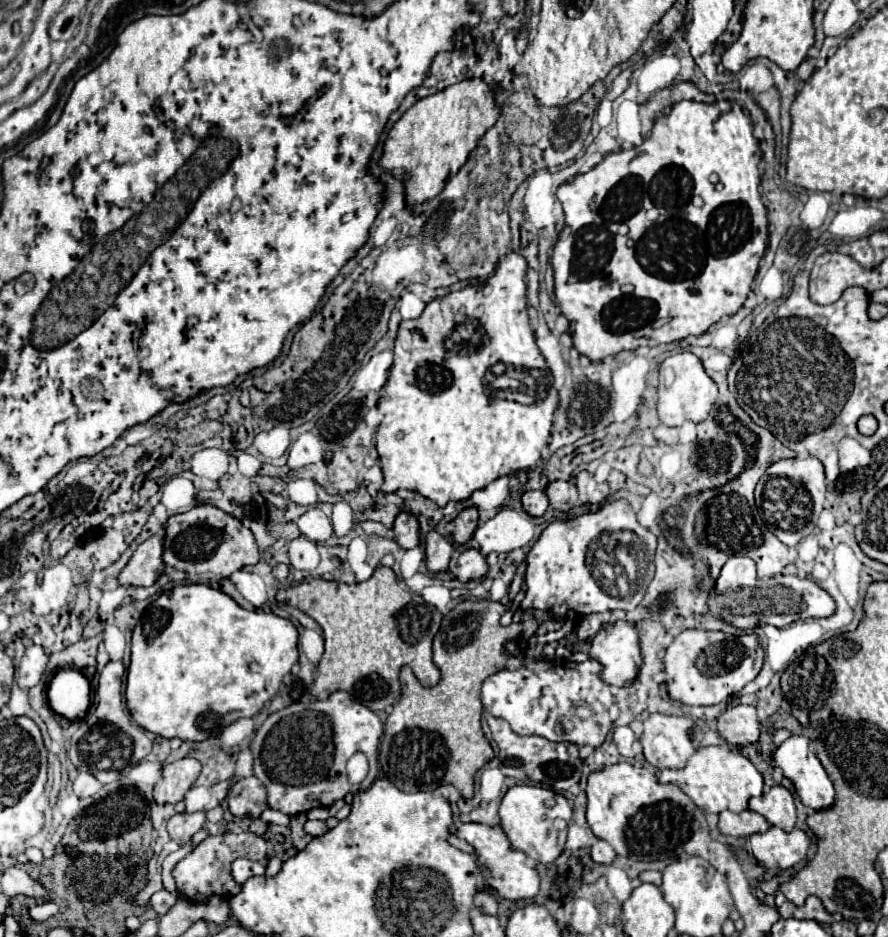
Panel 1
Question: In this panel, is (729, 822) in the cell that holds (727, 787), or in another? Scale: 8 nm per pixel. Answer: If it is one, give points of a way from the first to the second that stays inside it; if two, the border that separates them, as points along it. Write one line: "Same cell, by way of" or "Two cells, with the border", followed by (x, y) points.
Two cells, with the border (720, 813), (725, 810), (732, 810), (734, 813), (741, 813), (742, 811), (745, 811), (749, 808)

